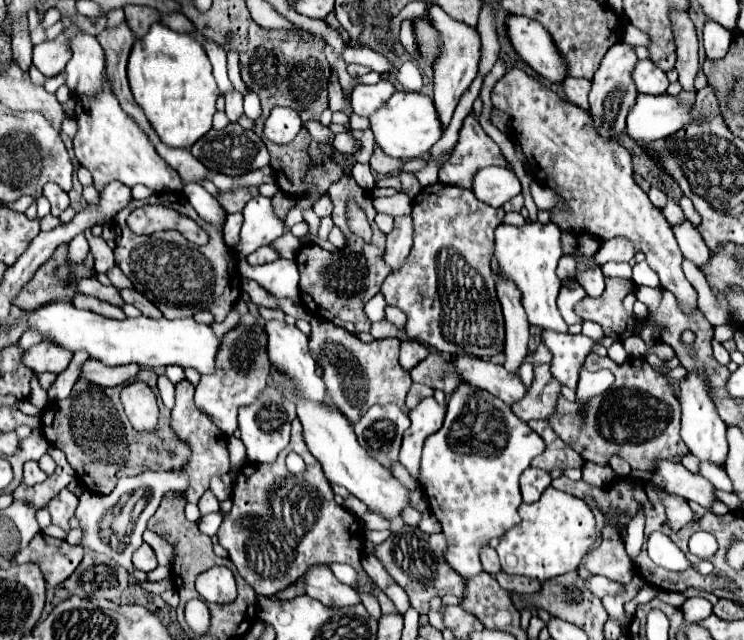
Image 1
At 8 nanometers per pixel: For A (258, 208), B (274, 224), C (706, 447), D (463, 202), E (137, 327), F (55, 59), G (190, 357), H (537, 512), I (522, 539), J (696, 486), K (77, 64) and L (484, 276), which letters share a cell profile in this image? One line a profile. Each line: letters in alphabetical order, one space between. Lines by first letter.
A B
C
D L
E G
F
H I
J
K

